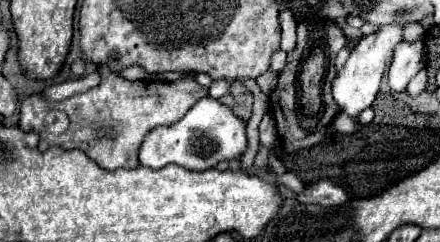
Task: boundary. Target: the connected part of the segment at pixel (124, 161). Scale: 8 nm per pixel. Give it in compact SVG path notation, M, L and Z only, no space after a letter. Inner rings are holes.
M108 66L98 68L102 82L96 88L90 88L88 92L74 94L68 100L60 104L48 104L42 102L40 94L28 96L20 106L20 122L18 126L24 132L38 132L40 144L38 148L44 152L48 148L60 146L60 148L78 148L84 154L88 154L98 166L106 170L116 168L136 168L138 162L138 150L142 146L142 140L146 134L158 126L168 126L178 122L196 100L204 98L208 94L208 88L200 86L196 82L194 72L186 72L180 80L168 82L168 80L136 80L130 82L118 74L114 74ZM50 112L64 112L70 120L70 126L60 134L52 136L48 126Z

